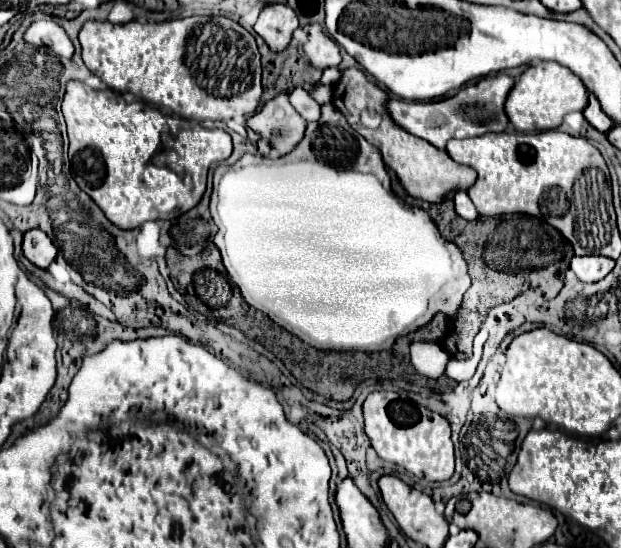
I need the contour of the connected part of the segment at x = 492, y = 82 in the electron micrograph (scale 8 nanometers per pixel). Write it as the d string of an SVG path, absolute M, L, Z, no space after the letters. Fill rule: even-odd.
M495 74L481 78L475 84L461 86L455 96L439 102L405 102L399 98L389 98L385 102L385 108L397 126L443 150L449 138L469 138L487 132L505 132L509 126L509 118L505 114L505 100L513 84L515 80L511 76Z

